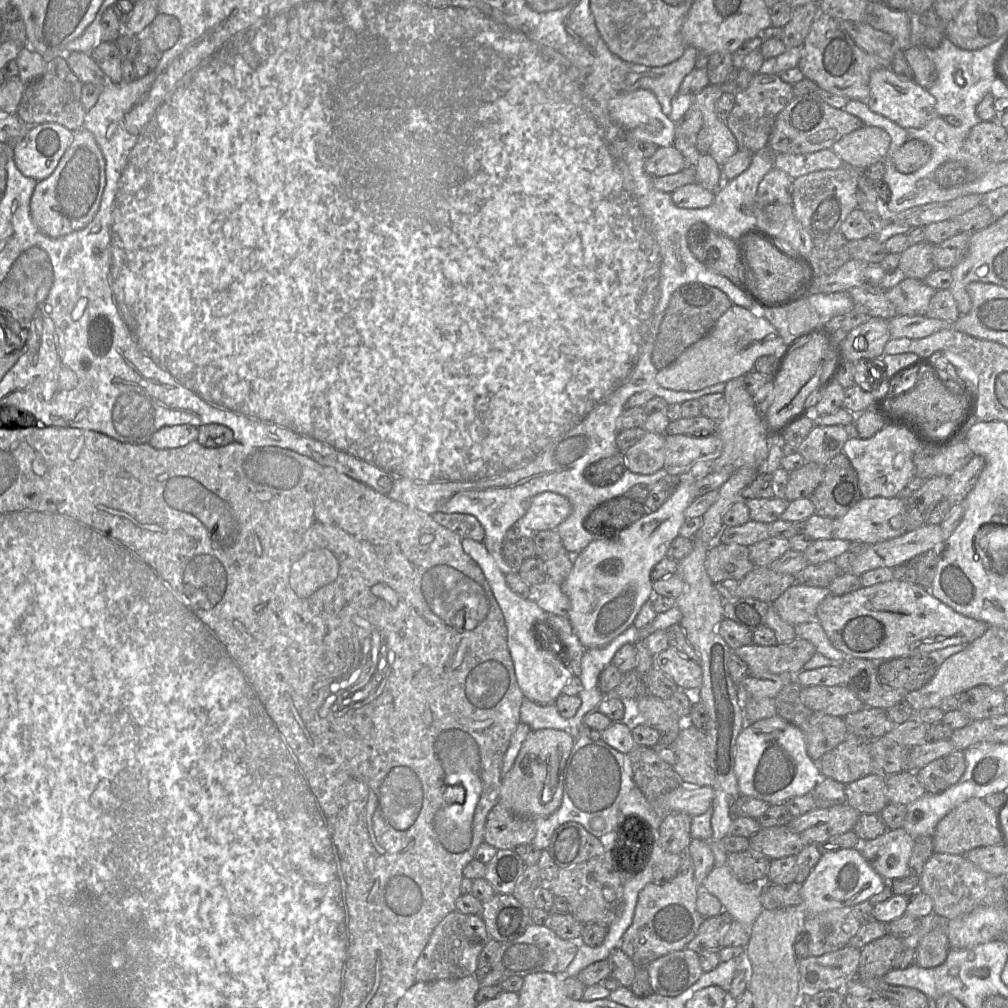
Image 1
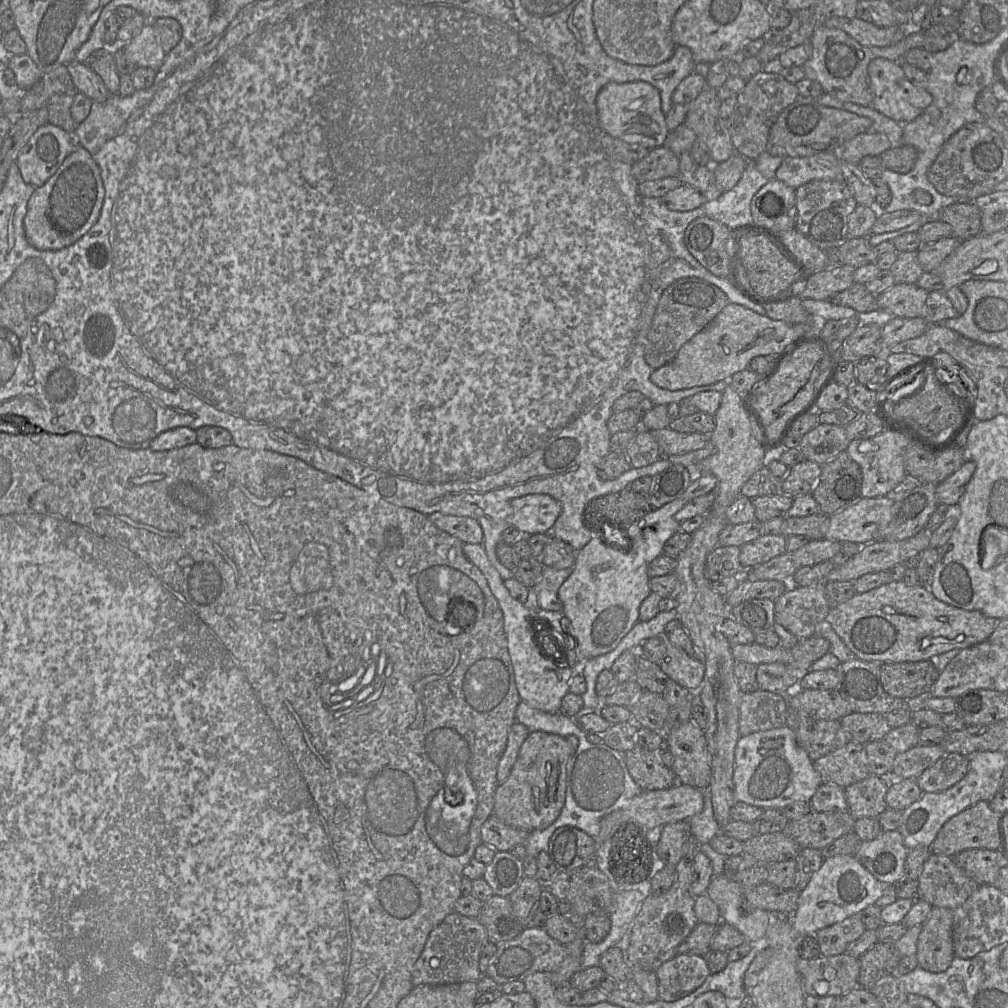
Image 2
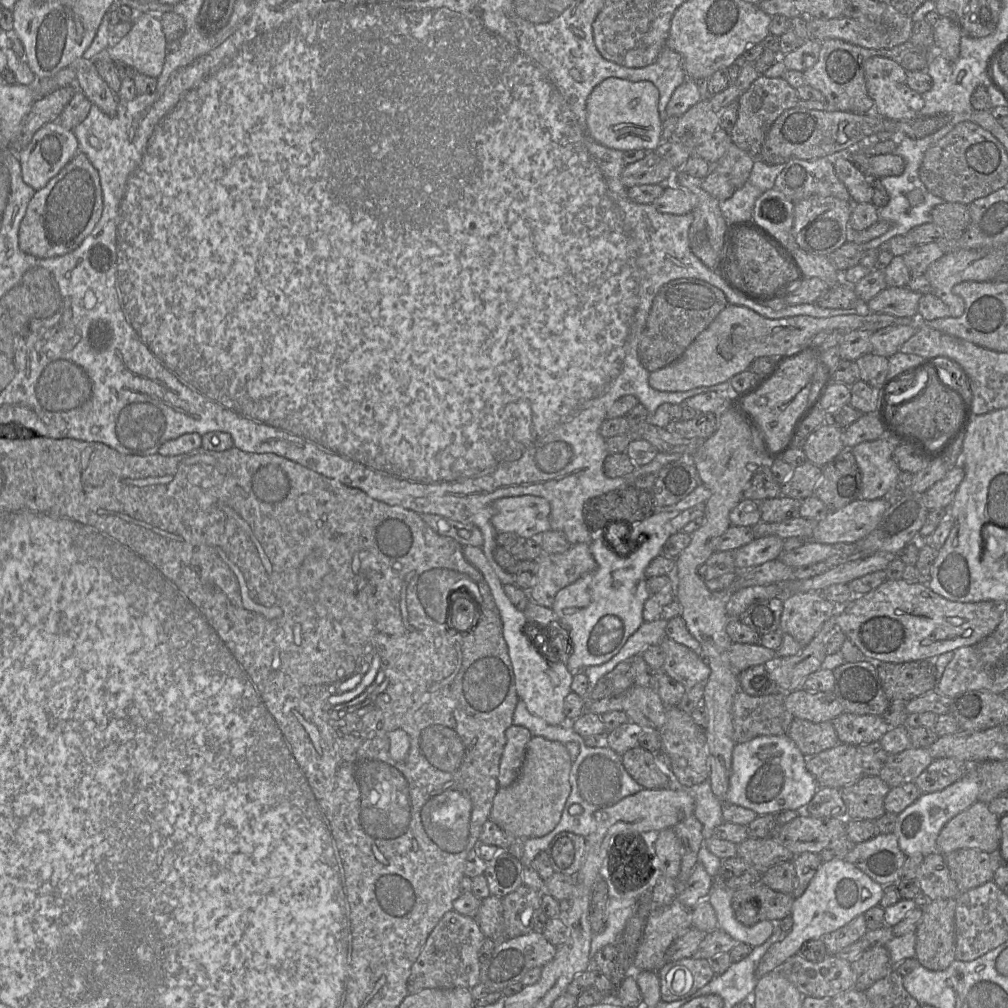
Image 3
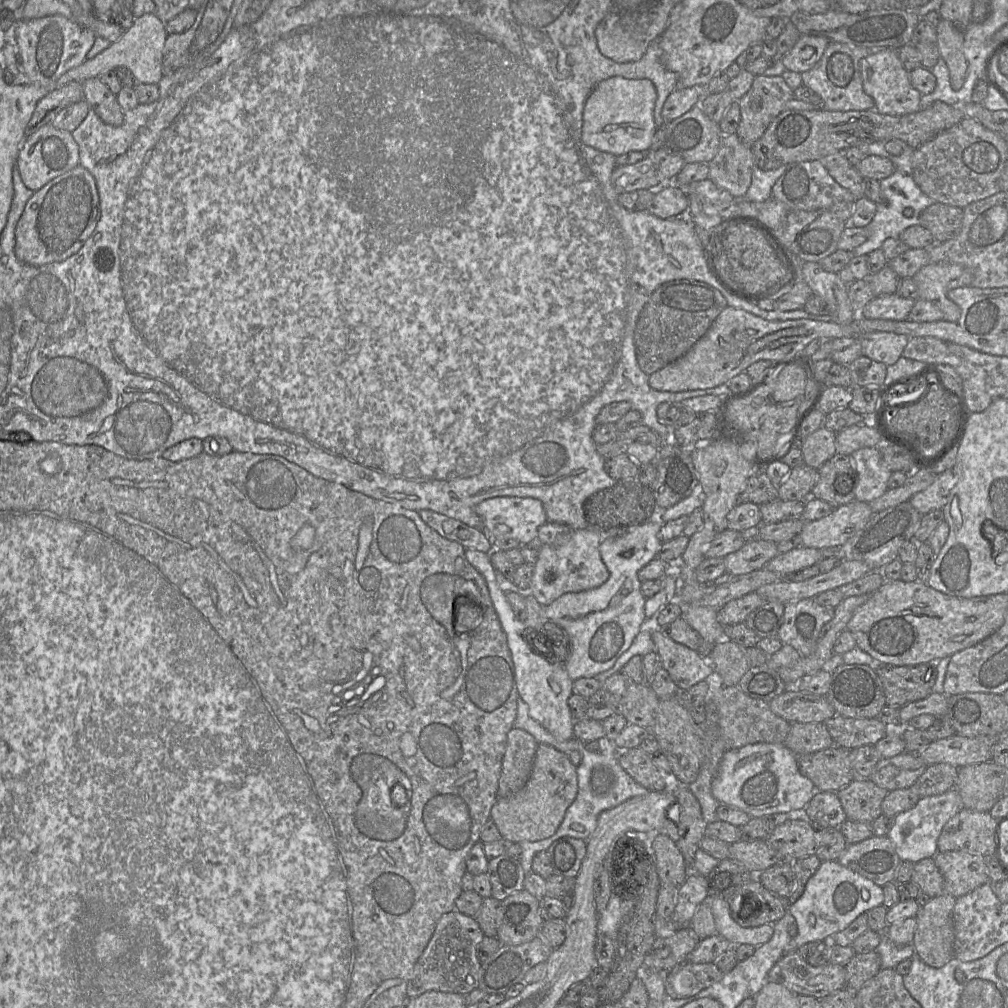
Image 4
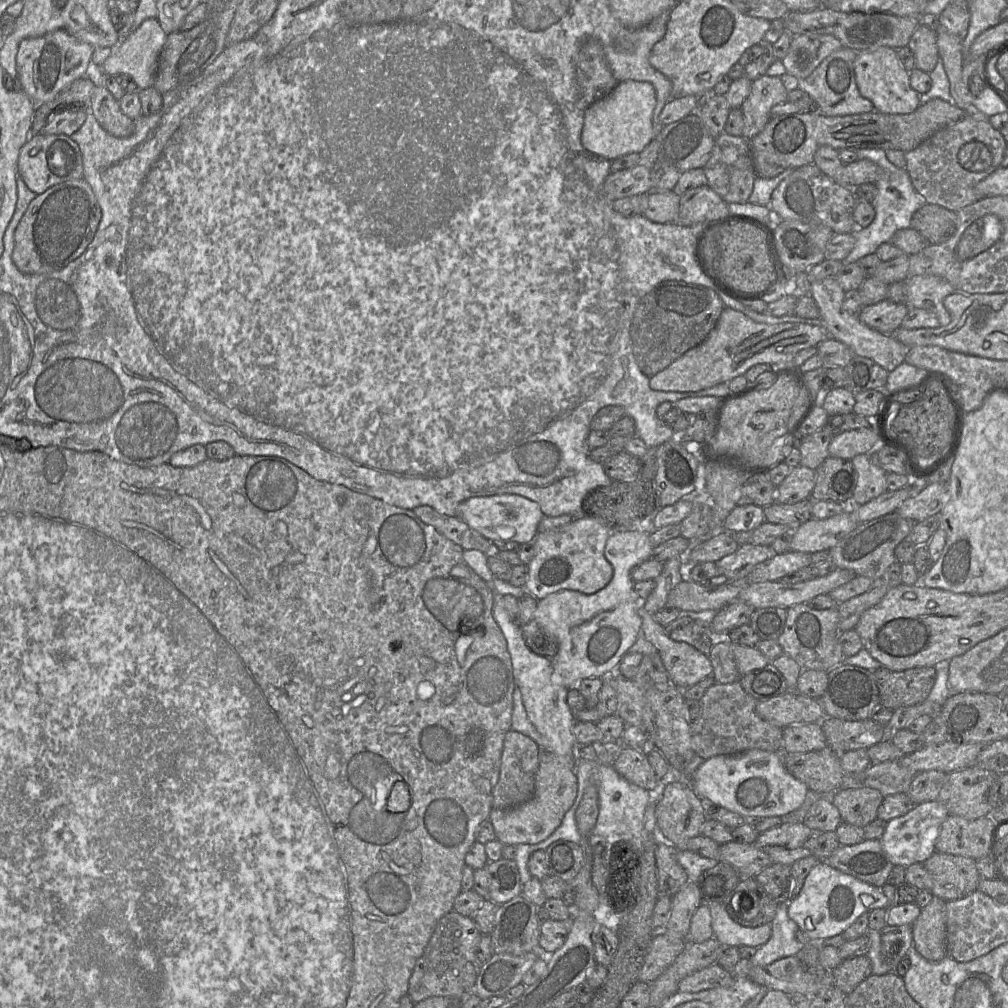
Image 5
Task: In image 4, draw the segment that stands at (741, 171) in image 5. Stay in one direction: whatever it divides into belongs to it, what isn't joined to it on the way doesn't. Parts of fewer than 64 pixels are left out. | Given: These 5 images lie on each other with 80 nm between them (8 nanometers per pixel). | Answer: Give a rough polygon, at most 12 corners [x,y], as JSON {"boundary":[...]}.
{"boundary":[[723,135],[708,178],[745,198],[755,166],[751,146]]}

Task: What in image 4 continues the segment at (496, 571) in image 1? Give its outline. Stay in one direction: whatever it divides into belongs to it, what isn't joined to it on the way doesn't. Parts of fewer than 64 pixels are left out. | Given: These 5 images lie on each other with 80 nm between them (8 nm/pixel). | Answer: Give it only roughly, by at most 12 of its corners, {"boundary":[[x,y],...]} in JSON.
{"boundary":[[466,549],[507,637],[518,695],[557,740],[574,737],[573,680],[540,655],[497,583],[489,554]]}

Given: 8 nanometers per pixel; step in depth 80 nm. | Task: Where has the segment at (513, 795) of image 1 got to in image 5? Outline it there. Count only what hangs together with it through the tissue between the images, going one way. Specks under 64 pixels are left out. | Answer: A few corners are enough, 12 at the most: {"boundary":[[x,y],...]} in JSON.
{"boundary":[[541,750],[530,800],[490,811],[503,845],[538,844],[578,790],[575,768]]}

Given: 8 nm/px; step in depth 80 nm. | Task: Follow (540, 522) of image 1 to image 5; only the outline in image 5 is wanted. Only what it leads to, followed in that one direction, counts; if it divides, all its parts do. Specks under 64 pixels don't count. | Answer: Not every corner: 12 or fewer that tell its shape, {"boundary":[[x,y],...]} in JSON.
{"boundary":[[517,494],[464,500],[457,517],[490,541],[534,540],[544,514]]}

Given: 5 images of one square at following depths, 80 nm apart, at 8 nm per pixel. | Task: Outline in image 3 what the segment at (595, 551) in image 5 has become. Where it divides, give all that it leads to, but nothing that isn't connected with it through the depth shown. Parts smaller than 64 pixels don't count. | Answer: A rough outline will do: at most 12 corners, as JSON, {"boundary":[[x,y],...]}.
{"boundary":[[589,543],[542,554],[530,600],[552,607],[559,590],[597,568]]}

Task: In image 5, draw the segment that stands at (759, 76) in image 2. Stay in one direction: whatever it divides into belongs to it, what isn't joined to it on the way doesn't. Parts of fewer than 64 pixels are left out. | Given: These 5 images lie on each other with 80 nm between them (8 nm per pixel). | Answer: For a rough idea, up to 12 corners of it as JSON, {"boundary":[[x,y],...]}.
{"boundary":[[760,76],[740,109],[751,140],[788,99],[779,76]]}

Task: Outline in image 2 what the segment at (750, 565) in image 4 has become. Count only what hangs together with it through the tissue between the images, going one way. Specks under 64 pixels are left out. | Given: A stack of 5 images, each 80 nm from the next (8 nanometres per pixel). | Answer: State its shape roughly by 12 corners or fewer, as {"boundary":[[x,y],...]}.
{"boundary":[[761,535],[740,547],[750,569],[787,550],[784,535]]}

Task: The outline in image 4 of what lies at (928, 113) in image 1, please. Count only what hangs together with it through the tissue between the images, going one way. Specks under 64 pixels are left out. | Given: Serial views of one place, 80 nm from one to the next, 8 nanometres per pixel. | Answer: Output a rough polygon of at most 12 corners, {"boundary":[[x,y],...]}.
{"boundary":[[897,49],[860,60],[863,89],[875,110],[892,116],[920,110]]}

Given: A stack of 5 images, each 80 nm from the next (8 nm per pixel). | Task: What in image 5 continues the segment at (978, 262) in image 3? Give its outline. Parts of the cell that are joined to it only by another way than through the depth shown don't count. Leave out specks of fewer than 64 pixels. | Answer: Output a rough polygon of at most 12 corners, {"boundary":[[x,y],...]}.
{"boundary":[[944,278],[906,279],[908,308],[932,312],[941,326],[951,317],[944,299],[955,292]]}

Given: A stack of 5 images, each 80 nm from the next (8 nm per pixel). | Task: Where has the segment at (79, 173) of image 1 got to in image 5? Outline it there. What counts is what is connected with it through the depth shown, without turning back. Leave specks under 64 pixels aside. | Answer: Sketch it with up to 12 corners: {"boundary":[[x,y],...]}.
{"boundary":[[84,178],[36,195],[14,233],[24,274],[63,269],[101,220]]}

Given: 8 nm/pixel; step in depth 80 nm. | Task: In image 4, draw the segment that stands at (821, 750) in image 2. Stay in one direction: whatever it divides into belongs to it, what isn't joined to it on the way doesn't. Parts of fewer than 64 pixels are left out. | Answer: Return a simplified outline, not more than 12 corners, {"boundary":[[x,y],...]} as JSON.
{"boundary":[[793,722],[784,744],[795,755],[829,748],[824,722]]}

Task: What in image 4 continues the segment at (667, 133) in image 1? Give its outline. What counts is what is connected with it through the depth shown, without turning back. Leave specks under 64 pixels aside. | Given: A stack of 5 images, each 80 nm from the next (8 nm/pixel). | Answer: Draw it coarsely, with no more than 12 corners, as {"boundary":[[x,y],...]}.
{"boundary":[[612,77],[586,100],[582,142],[620,156],[657,131],[649,79]]}

